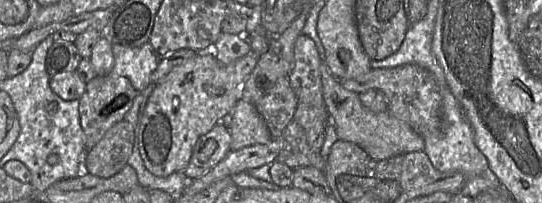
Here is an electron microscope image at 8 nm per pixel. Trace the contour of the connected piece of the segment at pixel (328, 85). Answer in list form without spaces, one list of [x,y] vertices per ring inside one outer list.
[[[325,62],[321,64],[320,72],[323,98],[339,139],[358,144],[378,160],[424,150],[425,140],[423,136],[409,124],[394,117],[388,111],[373,113],[368,110],[361,103],[359,94],[346,89],[341,81],[332,75]]]

